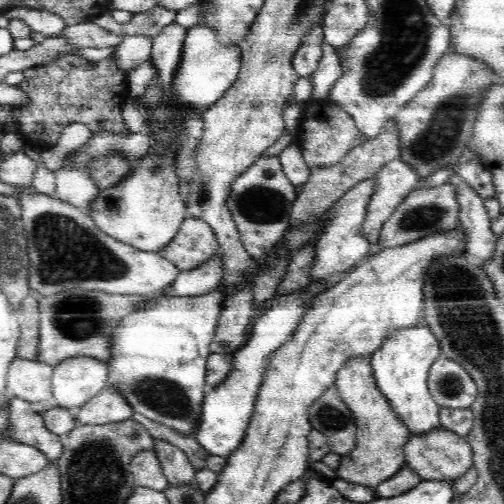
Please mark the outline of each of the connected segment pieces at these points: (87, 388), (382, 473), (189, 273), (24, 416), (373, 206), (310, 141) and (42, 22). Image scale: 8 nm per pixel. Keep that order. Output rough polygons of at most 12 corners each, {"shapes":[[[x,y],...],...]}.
{"shapes":[[[80,356],[53,367],[53,404],[83,407],[106,387],[108,363]],[[370,358],[334,384],[354,450],[336,478],[374,488],[407,466],[411,432],[377,387]],[[223,256],[180,271],[164,296],[208,294],[224,276]],[[11,397],[11,437],[57,462],[60,436],[45,427],[48,405]],[[400,157],[375,178],[361,234],[376,248],[384,224],[418,188]],[[329,98],[312,100],[296,130],[303,162],[339,163],[368,140]],[[12,8],[3,14],[28,24],[45,37],[66,28],[58,14],[34,8]]]}

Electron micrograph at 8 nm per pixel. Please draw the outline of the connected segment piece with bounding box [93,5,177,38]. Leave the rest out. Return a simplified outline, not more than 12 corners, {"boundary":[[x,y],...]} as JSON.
{"boundary":[[154,5],[130,22],[116,22],[110,10],[93,21],[112,33],[154,38],[176,11]]}

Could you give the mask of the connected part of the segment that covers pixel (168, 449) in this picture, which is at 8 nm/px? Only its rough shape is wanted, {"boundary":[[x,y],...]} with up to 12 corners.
{"boundary":[[155,440],[168,486],[194,482],[197,470],[182,449]]}

